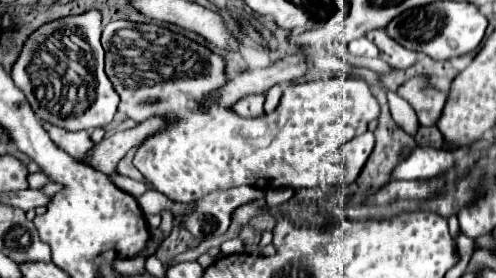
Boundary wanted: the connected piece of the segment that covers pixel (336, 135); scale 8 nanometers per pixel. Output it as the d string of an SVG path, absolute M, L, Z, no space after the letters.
M116 20L104 26L102 46L106 50L106 76L120 96L118 110L136 124L152 116L166 120L166 126L160 132L148 136L138 146L134 166L156 186L158 192L174 202L194 202L208 192L228 190L242 184L262 190L314 188L318 186L316 172L322 152L342 148L350 138L364 134L370 120L380 116L378 100L372 96L366 80L330 78L290 84L284 88L282 100L274 112L258 118L244 118L232 112L232 108L214 104L212 94L228 82L228 74L224 56L214 54L210 48L158 24L136 24L128 20Z

